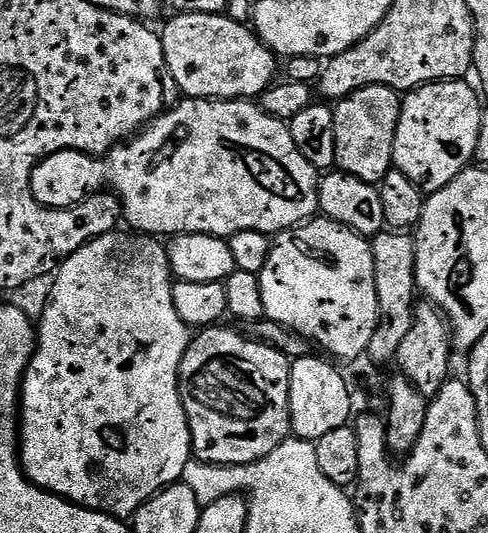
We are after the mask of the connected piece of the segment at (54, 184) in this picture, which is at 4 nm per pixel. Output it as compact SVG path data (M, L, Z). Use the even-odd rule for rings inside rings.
M185 97L180 101L182 103L178 107L170 106L162 111L140 133L132 136L124 143L118 143L116 147L106 151L100 157L89 155L85 151L60 151L42 159L40 163L33 166L33 172L29 178L29 188L33 194L34 203L58 209L76 207L84 199L89 198L91 193L101 193L108 189L120 199L124 222L126 224L129 222L130 225L128 224L128 226L134 232L154 237L215 235L224 240L228 240L229 236L235 233L243 233L244 231L261 231L263 234L273 237L314 218L318 214L319 172L307 161L307 157L303 157L303 153L299 153L299 148L295 146L295 140L291 137L286 120L269 115L256 102L247 99L191 99Z

